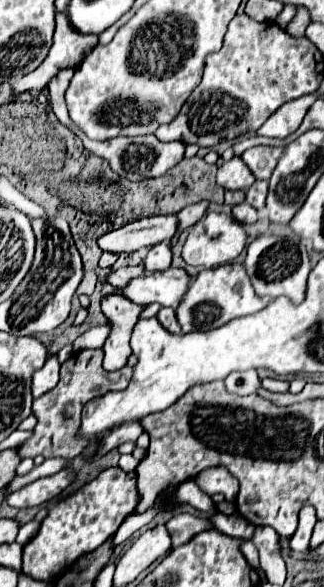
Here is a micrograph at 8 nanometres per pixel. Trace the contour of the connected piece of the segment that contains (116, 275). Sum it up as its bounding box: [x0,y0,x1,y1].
[106,266,144,288]

